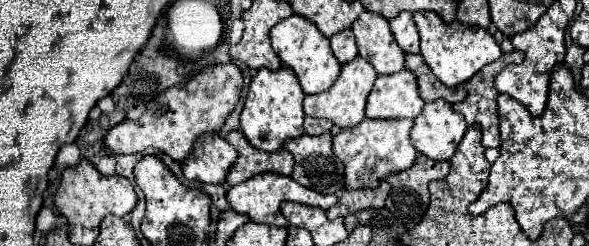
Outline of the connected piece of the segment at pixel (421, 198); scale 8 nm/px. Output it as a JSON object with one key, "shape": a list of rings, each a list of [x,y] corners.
{"shape":[[[418,154],[416,162],[398,174],[388,176],[392,186],[390,196],[386,198],[386,208],[410,230],[414,228],[430,202],[428,184],[430,180],[446,178],[450,170],[448,162],[434,162],[422,154]]]}

